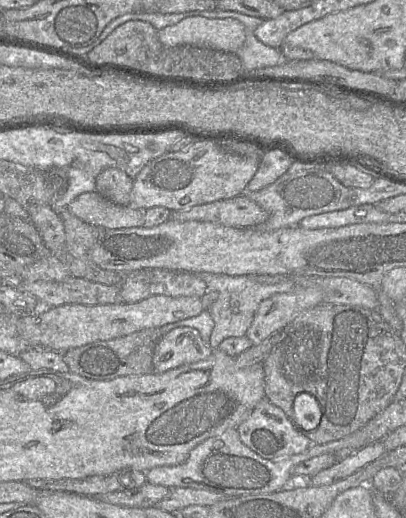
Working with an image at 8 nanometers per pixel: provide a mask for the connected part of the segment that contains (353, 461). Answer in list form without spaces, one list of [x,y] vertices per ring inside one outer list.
[[[382,440],[370,443],[351,455],[339,459],[330,468],[312,476],[309,485],[323,486],[333,484],[380,458],[385,452],[387,450]]]

